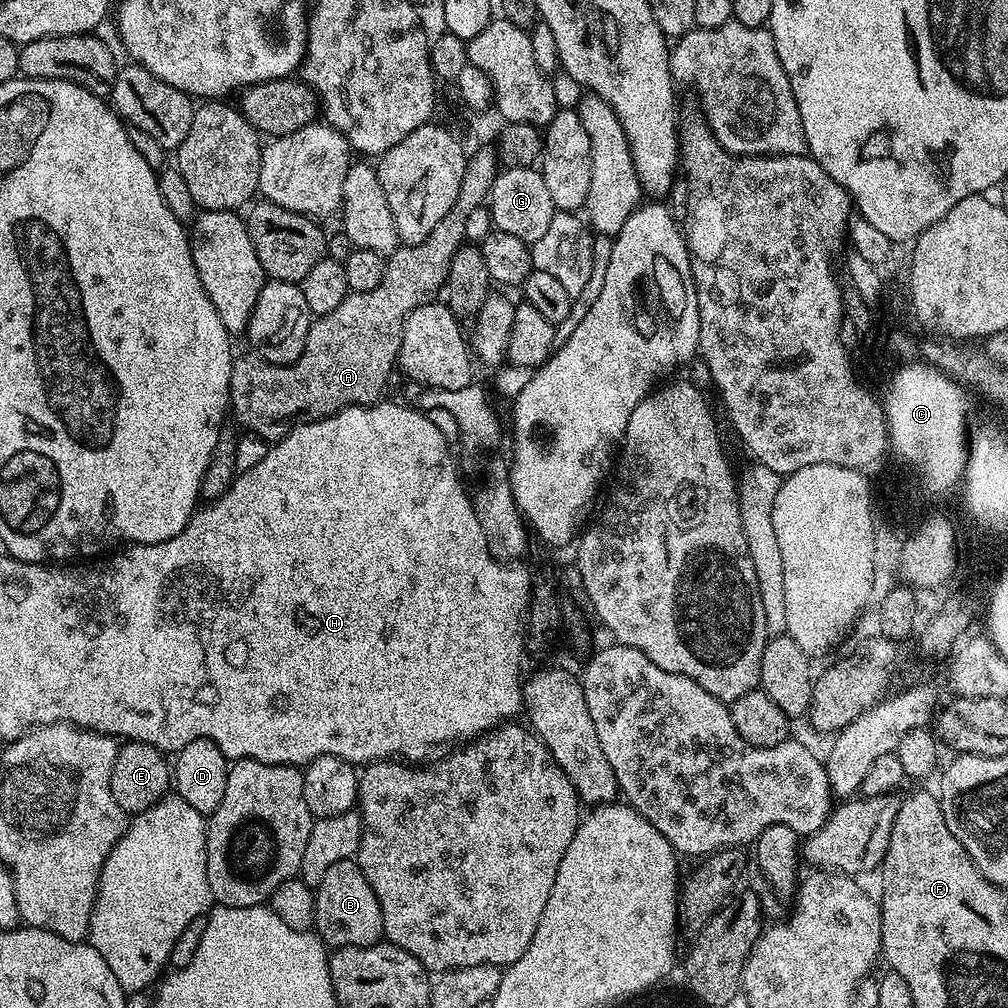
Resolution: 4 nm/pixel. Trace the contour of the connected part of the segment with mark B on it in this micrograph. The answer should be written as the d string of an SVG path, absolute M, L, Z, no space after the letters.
M355 859L334 862L316 893L316 922L314 931L329 949L368 948L372 944L381 943L384 936L382 910L378 906L378 898L366 882L366 874L362 874Z

